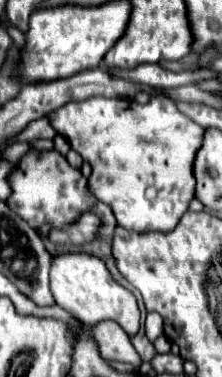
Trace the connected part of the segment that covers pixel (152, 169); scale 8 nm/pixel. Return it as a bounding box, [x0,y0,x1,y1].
[48,97,206,233]

